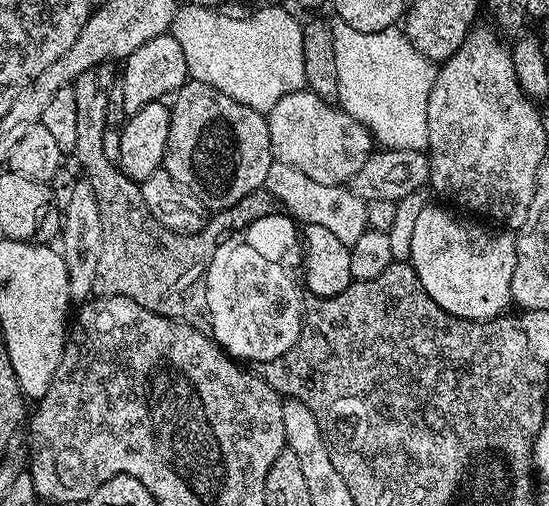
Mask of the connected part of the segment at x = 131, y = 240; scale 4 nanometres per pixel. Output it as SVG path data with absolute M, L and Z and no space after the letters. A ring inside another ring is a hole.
M108 62L99 64L95 68L87 68L75 79L72 84L75 92L75 104L79 112L75 116L75 148L73 154L81 165L80 173L91 184L91 192L95 192L95 200L99 203L99 220L103 220L103 248L99 251L99 269L95 271L94 295L108 296L110 294L123 294L125 297L135 300L143 308L158 312L168 311L169 301L176 294L185 294L193 285L200 283L205 276L205 270L209 267L209 261L213 250L227 232L240 227L246 222L252 222L255 212L258 215L282 213L281 204L273 201L268 193L258 192L248 194L239 204L235 204L226 210L218 210L212 215L211 221L204 230L198 230L196 234L180 234L155 220L143 204L143 192L140 185L133 182L121 171L117 162L107 160L103 152L103 134L109 128L106 117L107 96L109 90L115 85L115 70Z

